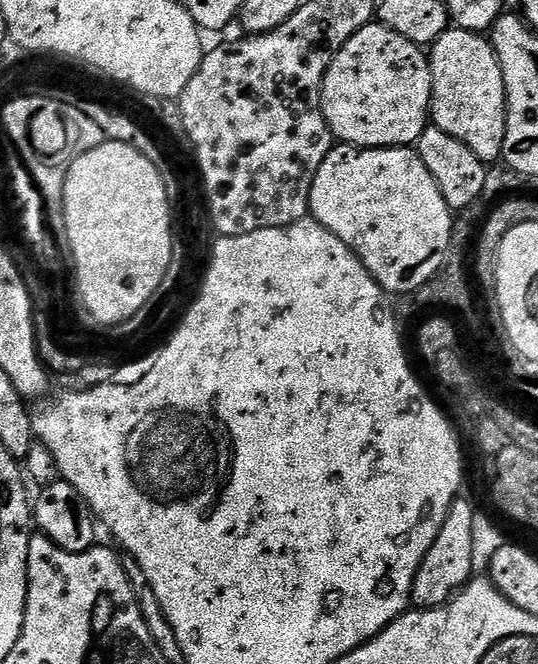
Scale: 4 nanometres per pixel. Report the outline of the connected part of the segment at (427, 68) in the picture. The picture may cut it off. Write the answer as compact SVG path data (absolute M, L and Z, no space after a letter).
M379 22L367 24L362 30L358 30L358 34L354 34L354 38L350 38L350 42L346 42L334 53L330 66L324 75L322 90L320 91L320 109L330 126L333 137L340 144L351 144L353 148L399 148L401 146L415 145L424 129L429 127L431 107L432 66L425 49L419 44L410 42L410 38L402 38L402 34L394 34L394 30L390 30Z

